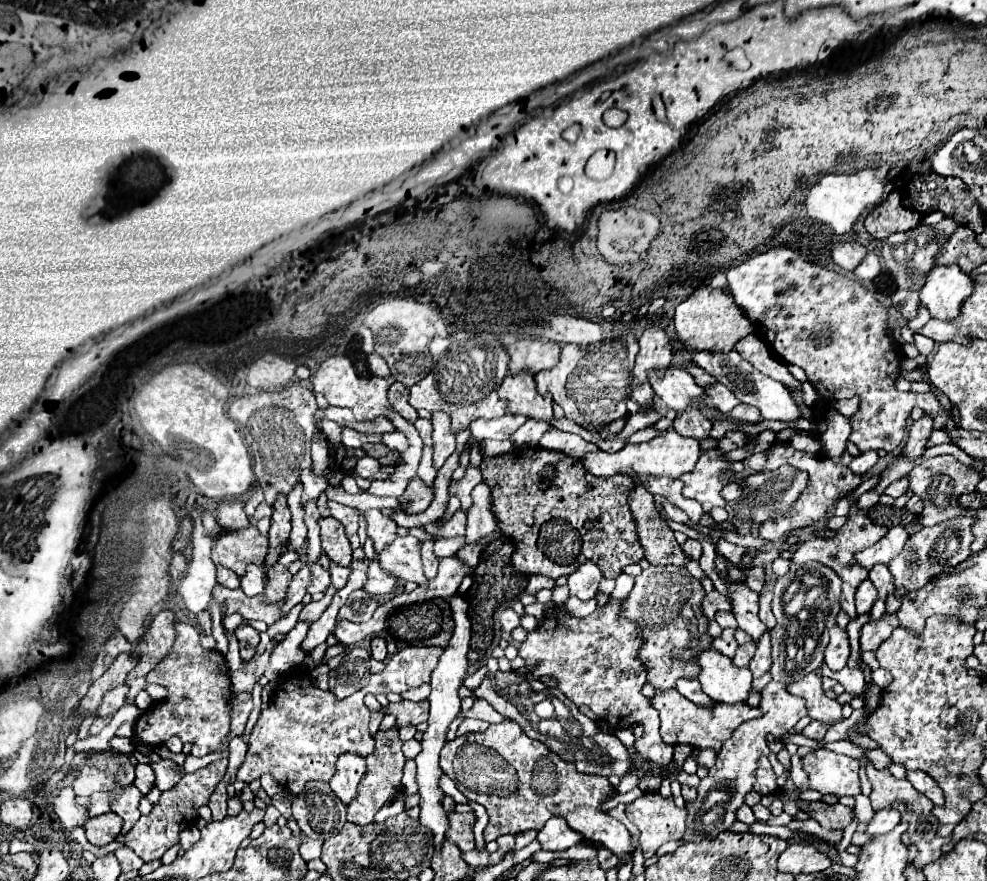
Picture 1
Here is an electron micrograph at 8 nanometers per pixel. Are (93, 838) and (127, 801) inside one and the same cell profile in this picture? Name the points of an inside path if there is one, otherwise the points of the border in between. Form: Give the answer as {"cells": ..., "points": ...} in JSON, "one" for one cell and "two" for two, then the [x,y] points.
{"cells":"two","points":[[110,811],[120,816],[120,818],[122,818],[123,820],[123,828],[120,832],[120,837]]}

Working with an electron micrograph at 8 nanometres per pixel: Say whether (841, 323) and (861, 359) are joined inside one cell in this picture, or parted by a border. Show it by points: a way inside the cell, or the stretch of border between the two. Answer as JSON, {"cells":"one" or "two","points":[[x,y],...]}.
{"cells":"one","points":[[861,337]]}

